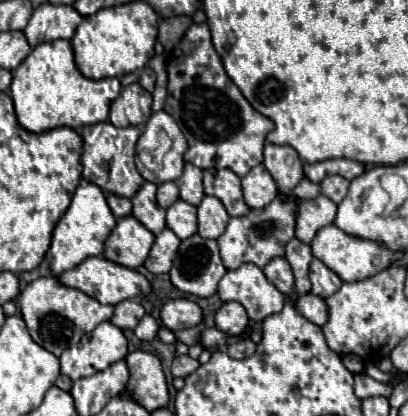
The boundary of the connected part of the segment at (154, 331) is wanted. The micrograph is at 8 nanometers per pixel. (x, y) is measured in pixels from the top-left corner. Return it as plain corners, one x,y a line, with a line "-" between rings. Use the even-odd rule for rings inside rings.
144,316
142,320
140,320
140,324
136,326
136,336
140,338
140,340
154,340
154,338
158,338
158,330
160,330
160,326
158,326
158,322
152,318
152,316

